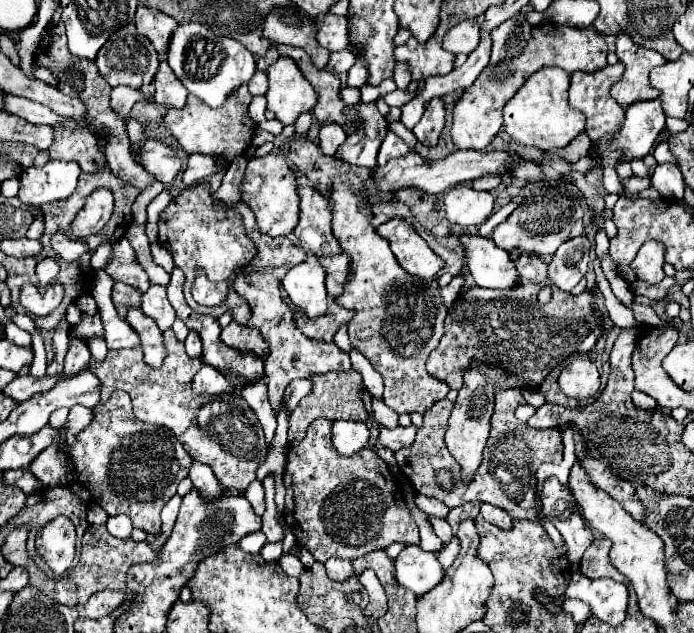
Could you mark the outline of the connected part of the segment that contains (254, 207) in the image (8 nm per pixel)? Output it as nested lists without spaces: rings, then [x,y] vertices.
[[[265,155],[265,157],[253,157],[247,163],[245,177],[241,181],[241,201],[249,205],[249,209],[255,213],[257,227],[263,235],[289,235],[299,219],[299,197],[295,191],[295,173],[289,169],[283,155]]]

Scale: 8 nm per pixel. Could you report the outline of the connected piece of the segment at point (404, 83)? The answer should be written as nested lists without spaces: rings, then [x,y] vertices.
[[[395,65],[393,71],[393,80],[398,89],[406,89],[412,82],[408,65]]]

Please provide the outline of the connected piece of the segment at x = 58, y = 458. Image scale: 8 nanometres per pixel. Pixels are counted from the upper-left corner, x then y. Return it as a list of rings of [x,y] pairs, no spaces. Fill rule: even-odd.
[[[51,445],[39,453],[39,457],[35,457],[29,467],[43,487],[51,489],[67,483],[67,455],[57,445]]]

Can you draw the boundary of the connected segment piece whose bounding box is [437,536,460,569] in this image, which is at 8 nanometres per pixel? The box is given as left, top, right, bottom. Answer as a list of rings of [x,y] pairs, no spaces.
[[[453,536],[449,544],[447,544],[437,555],[443,569],[448,569],[456,559],[460,551],[460,541]]]

